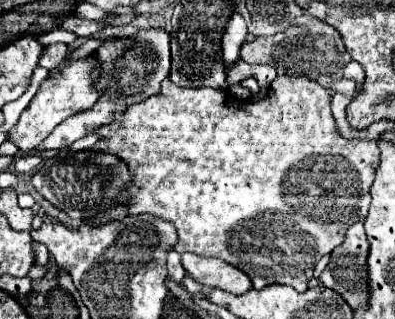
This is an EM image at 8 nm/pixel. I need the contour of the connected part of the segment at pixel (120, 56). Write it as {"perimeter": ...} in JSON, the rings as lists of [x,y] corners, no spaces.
{"perimeter":[[[141,29],[127,39],[105,39],[93,55],[103,71],[97,79],[101,97],[89,111],[77,113],[75,117],[63,121],[39,147],[33,149],[35,153],[51,149],[67,149],[77,139],[95,133],[103,125],[111,125],[117,119],[117,113],[123,113],[127,107],[157,95],[161,89],[161,81],[169,75],[169,63],[171,63],[169,33],[165,29]]]}

